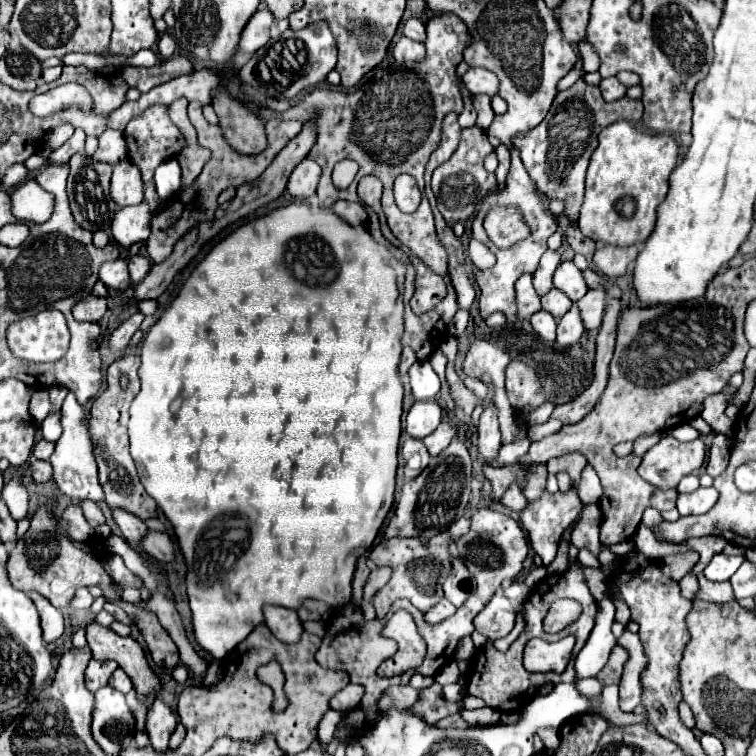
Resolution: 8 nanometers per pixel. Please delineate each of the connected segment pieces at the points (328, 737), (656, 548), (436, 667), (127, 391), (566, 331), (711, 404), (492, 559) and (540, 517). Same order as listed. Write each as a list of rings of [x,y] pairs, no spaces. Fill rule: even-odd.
[[[328,711],[328,713],[322,717],[322,721],[318,723],[318,739],[320,739],[324,745],[334,739],[334,731],[336,731],[338,723],[342,721],[342,717],[344,717],[344,715],[340,715],[338,711]]]
[[[638,525],[636,535],[634,535],[634,545],[648,557],[652,559],[660,559],[660,555],[672,555],[678,553],[678,545],[670,545],[670,543],[658,543],[656,537],[652,535],[652,531],[644,525]]]
[[[398,599],[392,605],[392,609],[390,609],[388,615],[392,615],[396,609],[406,609],[414,617],[420,635],[428,643],[428,653],[424,657],[424,663],[416,669],[422,675],[436,675],[444,665],[448,665],[450,661],[454,661],[454,649],[456,649],[456,645],[460,643],[462,637],[472,635],[472,631],[474,631],[472,621],[474,621],[476,613],[480,611],[480,609],[470,607],[470,605],[464,603],[452,617],[444,619],[442,623],[430,625],[430,623],[426,623],[424,613],[420,609],[416,609],[406,599]]]
[[[126,355],[108,367],[108,375],[106,375],[108,387],[104,393],[100,393],[96,397],[96,401],[90,409],[88,425],[90,425],[90,435],[94,439],[94,457],[96,457],[98,471],[100,471],[100,485],[104,489],[108,507],[126,509],[128,513],[134,513],[136,517],[146,521],[146,519],[158,517],[158,505],[144,491],[144,487],[136,475],[136,467],[134,467],[134,461],[132,461],[130,449],[128,449],[128,431],[126,431],[128,407],[140,391],[138,367],[140,367],[140,357],[136,357],[136,355]],[[120,375],[128,375],[128,387],[120,385],[120,381],[118,381]]]
[[[574,303],[570,307],[570,311],[558,321],[558,337],[556,337],[556,341],[560,345],[568,347],[568,345],[574,345],[582,337],[582,333],[584,333],[582,317],[578,313],[578,305]]]
[[[726,387],[722,393],[706,397],[704,409],[702,409],[702,413],[700,413],[700,417],[712,427],[712,431],[729,436],[728,438],[730,439],[734,438],[735,433],[727,432],[733,430],[731,428],[734,428],[735,423],[726,417],[724,409],[726,409],[726,405],[728,405],[728,399],[730,399],[734,393],[736,393],[734,387]]]
[[[478,509],[470,519],[470,531],[456,539],[458,555],[468,567],[472,575],[476,575],[478,591],[476,597],[482,605],[486,605],[496,589],[502,585],[504,579],[514,579],[522,571],[522,563],[528,555],[528,539],[524,537],[522,527],[510,515],[492,511],[492,509]]]
[[[572,489],[568,493],[558,493],[558,495],[544,493],[544,497],[540,497],[538,501],[530,501],[526,505],[526,509],[522,509],[518,513],[522,527],[528,531],[530,545],[536,551],[536,555],[544,561],[544,565],[550,565],[554,561],[556,551],[558,551],[558,543],[560,543],[560,537],[562,537],[564,529],[570,527],[578,519],[580,509],[582,509],[582,503],[578,499],[578,493],[576,493],[576,489]]]

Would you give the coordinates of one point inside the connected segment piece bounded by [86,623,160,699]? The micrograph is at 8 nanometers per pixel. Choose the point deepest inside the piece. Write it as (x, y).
(103, 642)

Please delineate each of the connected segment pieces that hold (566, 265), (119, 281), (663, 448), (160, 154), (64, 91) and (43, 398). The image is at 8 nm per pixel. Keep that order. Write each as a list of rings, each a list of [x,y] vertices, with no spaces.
[[[564,261],[554,273],[554,287],[564,291],[572,301],[578,301],[588,293],[588,285],[582,277],[582,271],[574,265],[574,261]]]
[[[116,259],[116,261],[102,263],[100,265],[100,281],[106,287],[114,289],[114,291],[126,291],[132,285],[126,261],[124,259]]]
[[[664,435],[658,445],[654,445],[638,467],[644,481],[658,489],[674,489],[682,477],[696,473],[704,463],[704,441],[694,439],[682,443],[670,435]]]
[[[148,107],[144,113],[130,119],[130,123],[126,125],[126,131],[124,131],[124,139],[130,149],[128,157],[130,157],[130,161],[134,161],[140,167],[144,181],[150,181],[154,177],[154,169],[162,161],[168,161],[170,157],[178,157],[180,151],[186,147],[186,139],[180,133],[180,129],[172,123],[172,119],[168,115],[168,107]]]
[[[66,83],[54,89],[42,93],[42,95],[34,95],[32,97],[32,113],[38,117],[46,117],[52,115],[68,105],[82,105],[82,107],[90,107],[90,97],[86,93],[86,89],[78,83]]]
[[[36,391],[30,399],[30,415],[32,419],[44,419],[50,413],[50,399],[46,391]]]

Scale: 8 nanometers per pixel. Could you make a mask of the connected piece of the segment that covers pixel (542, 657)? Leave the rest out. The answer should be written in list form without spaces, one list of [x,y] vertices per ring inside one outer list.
[[[566,635],[558,641],[546,641],[546,639],[530,639],[524,649],[524,667],[532,673],[562,673],[568,665],[572,647],[576,639],[574,635]]]

